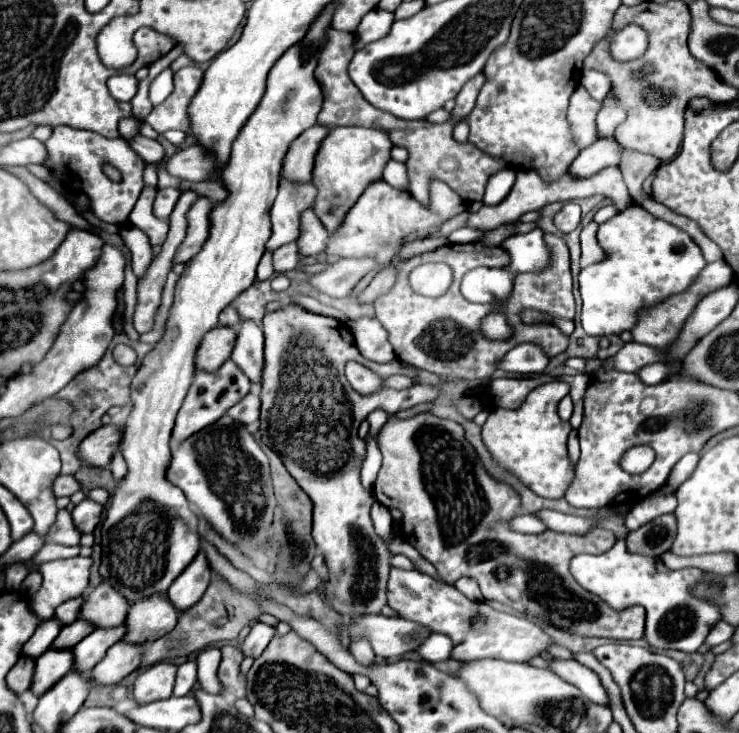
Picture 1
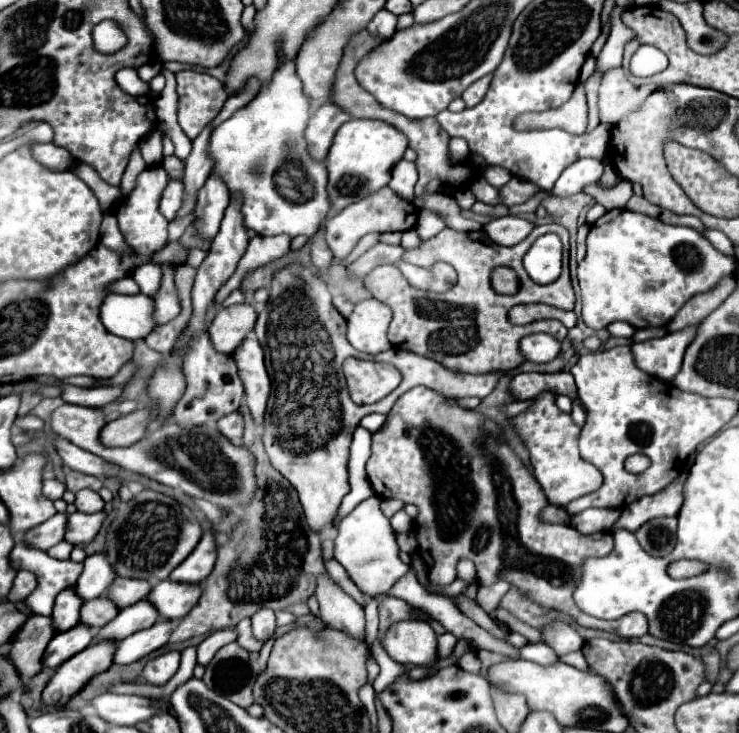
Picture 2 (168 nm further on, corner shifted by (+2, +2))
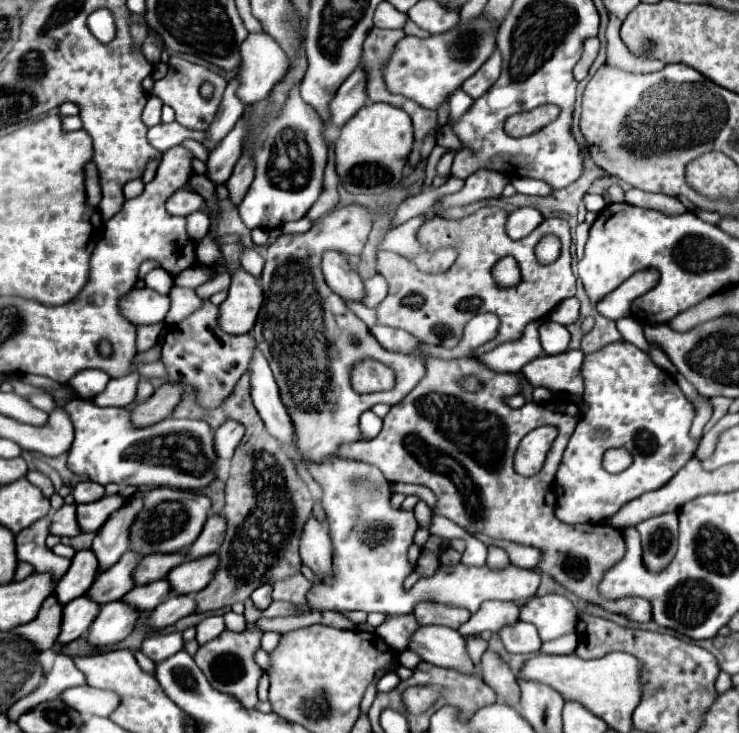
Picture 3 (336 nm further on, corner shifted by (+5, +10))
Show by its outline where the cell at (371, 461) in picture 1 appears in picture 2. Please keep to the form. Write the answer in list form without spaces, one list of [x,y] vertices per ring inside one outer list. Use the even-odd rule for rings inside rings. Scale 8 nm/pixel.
[[[369,414],[369,416],[365,416],[361,420],[361,426],[365,426],[371,432],[377,432],[383,426],[383,422],[385,422],[385,416],[381,416],[381,414]]]

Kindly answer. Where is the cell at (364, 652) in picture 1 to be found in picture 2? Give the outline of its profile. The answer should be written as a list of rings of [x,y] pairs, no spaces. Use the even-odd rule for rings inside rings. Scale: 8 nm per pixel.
[[[325,572],[317,578],[315,596],[319,600],[319,618],[331,628],[347,632],[357,640],[365,640],[363,608],[341,590],[341,586]]]

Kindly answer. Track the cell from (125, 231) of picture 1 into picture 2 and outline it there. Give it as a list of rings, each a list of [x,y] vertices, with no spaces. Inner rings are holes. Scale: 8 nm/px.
[[[153,262],[137,268],[137,272],[133,274],[133,280],[139,284],[141,292],[147,296],[155,296],[159,286],[161,286],[161,268]]]

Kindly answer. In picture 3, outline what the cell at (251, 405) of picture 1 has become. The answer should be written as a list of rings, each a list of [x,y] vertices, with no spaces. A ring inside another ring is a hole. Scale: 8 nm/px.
[[[226,420],[222,426],[218,426],[216,434],[214,434],[214,446],[216,446],[218,458],[230,460],[234,454],[234,448],[242,440],[242,436],[244,436],[244,426],[240,422]]]

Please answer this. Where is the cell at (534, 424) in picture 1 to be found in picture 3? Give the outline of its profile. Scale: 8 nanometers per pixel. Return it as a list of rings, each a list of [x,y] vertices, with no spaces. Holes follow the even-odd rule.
[[[542,426],[532,430],[530,434],[524,436],[524,440],[520,442],[520,448],[516,452],[514,458],[514,468],[518,470],[518,474],[522,476],[534,476],[536,472],[540,472],[546,454],[552,446],[552,442],[558,436],[558,428],[556,426]]]

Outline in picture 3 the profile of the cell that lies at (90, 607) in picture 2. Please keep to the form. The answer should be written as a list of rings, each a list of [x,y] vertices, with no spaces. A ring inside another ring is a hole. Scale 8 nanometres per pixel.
[[[126,552],[118,564],[114,564],[110,570],[96,576],[86,596],[92,598],[92,602],[96,602],[98,606],[120,600],[128,590],[134,588],[132,572],[136,564],[138,564],[138,556],[134,552]]]

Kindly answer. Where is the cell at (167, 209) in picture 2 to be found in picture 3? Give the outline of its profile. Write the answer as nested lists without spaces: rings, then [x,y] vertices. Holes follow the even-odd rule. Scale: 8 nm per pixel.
[[[188,186],[178,188],[168,200],[166,200],[166,210],[174,216],[186,216],[190,212],[202,210],[202,196],[198,196],[198,192],[190,190]]]

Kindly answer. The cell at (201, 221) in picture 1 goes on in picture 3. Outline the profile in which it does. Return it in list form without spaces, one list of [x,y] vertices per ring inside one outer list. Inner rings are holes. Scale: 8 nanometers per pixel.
[[[238,120],[236,126],[230,130],[230,134],[210,152],[210,158],[206,162],[206,166],[208,166],[206,176],[210,178],[210,182],[218,184],[218,182],[226,182],[230,178],[234,164],[238,162],[238,158],[242,154],[244,130],[246,130],[244,120]]]

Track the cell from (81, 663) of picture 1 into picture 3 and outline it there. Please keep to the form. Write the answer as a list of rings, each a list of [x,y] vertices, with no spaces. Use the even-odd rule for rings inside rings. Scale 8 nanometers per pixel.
[[[156,580],[144,586],[136,586],[132,588],[126,596],[124,602],[128,606],[134,606],[134,610],[138,612],[146,612],[146,610],[154,610],[160,602],[164,602],[170,596],[170,586],[166,580]]]

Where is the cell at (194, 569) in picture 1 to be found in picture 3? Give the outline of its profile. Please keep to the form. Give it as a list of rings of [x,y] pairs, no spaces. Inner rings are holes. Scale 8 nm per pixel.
[[[210,516],[206,520],[200,536],[196,538],[196,542],[184,552],[184,558],[196,560],[196,558],[204,558],[204,556],[218,552],[218,548],[222,546],[222,540],[224,540],[224,532],[226,532],[226,520],[222,516]]]

